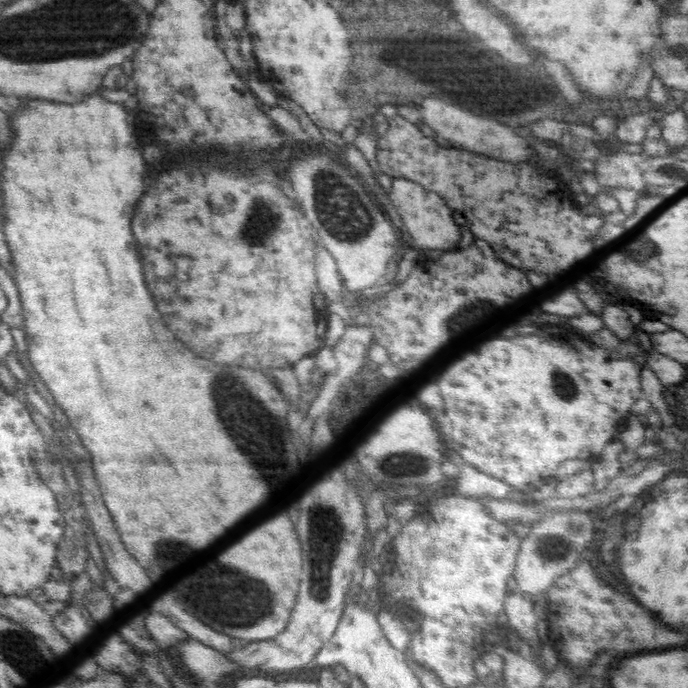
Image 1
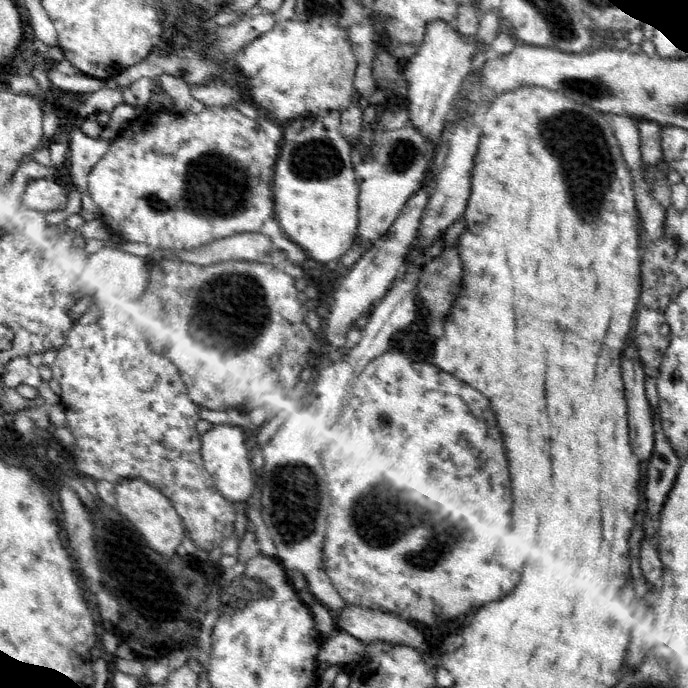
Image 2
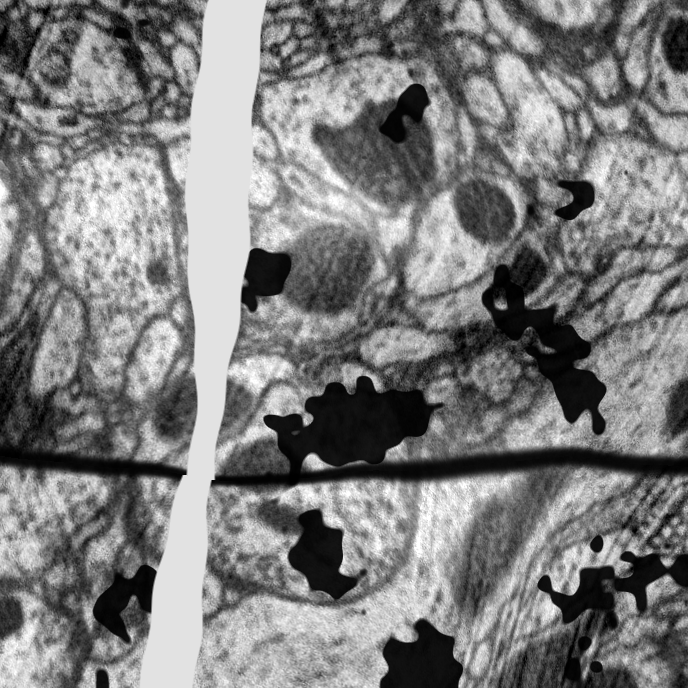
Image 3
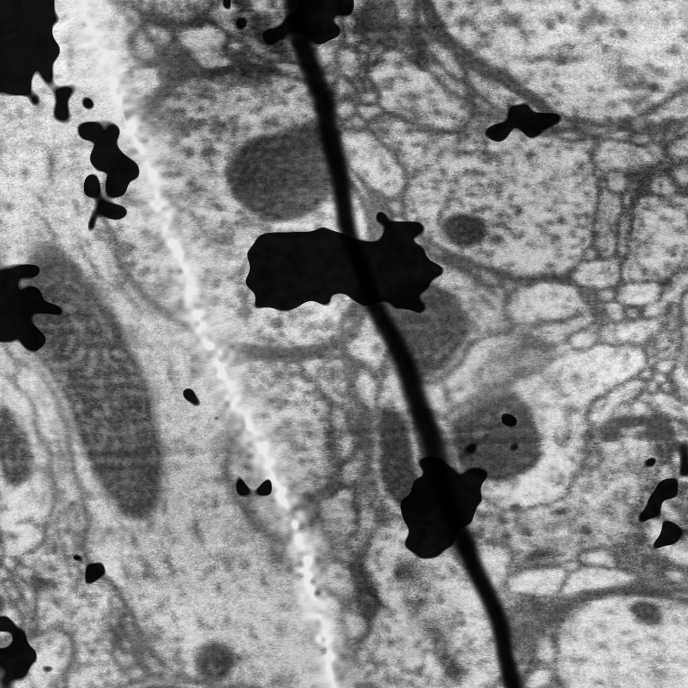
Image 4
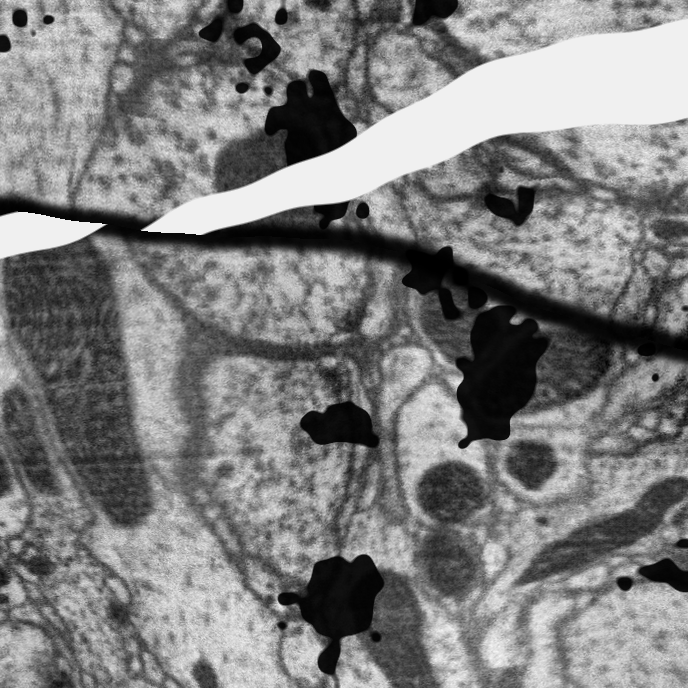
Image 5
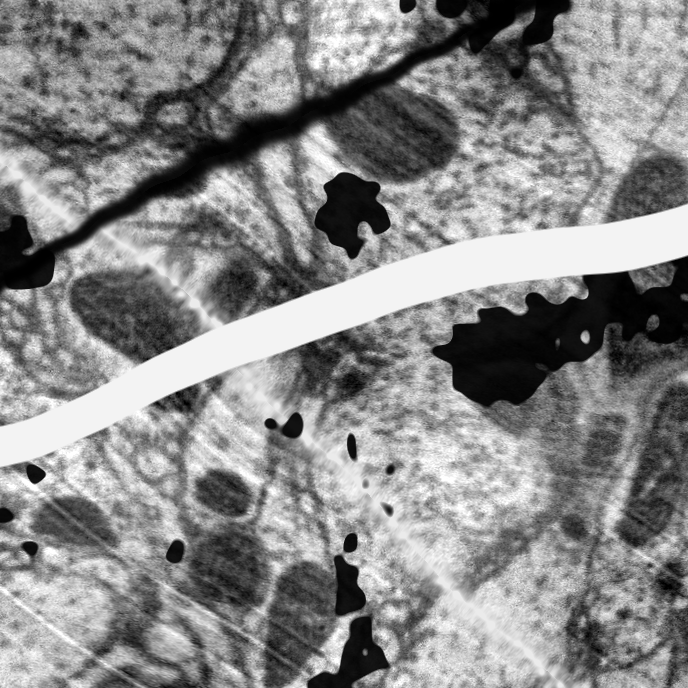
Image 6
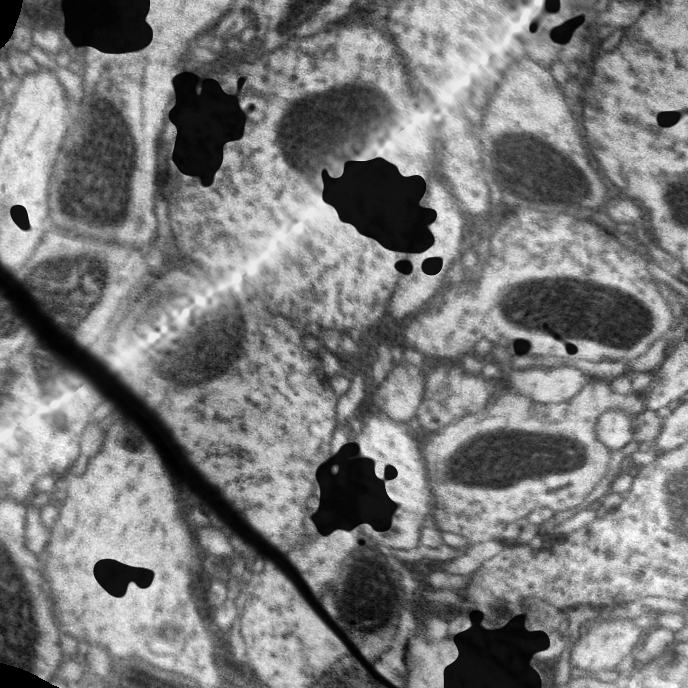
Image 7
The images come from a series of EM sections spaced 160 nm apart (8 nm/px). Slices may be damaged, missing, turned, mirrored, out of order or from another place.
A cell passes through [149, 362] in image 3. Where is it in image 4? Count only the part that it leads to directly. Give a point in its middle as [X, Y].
[366, 157]

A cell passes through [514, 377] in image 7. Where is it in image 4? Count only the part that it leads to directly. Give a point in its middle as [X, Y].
[548, 300]

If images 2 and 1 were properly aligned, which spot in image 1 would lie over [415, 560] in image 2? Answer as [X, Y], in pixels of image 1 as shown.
[220, 190]

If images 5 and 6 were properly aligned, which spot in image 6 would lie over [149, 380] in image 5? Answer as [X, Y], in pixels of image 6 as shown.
[564, 402]

